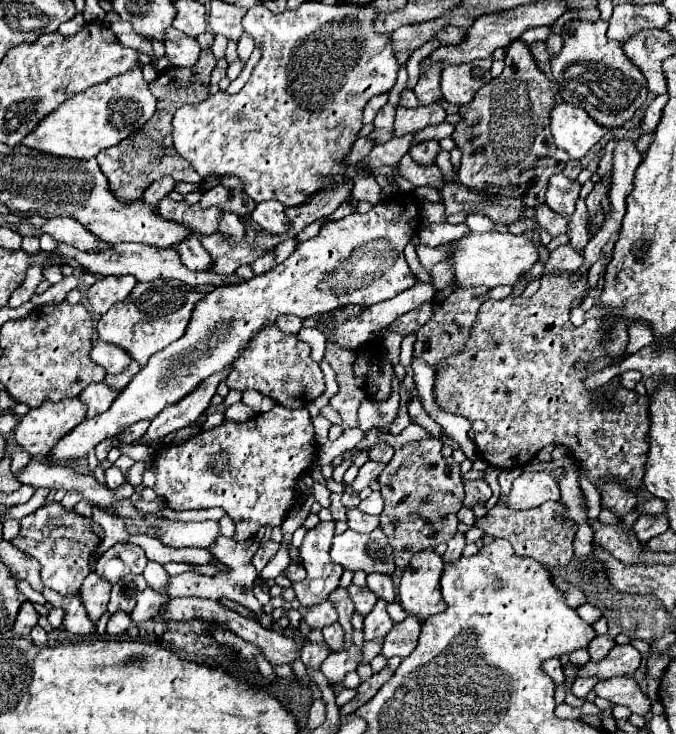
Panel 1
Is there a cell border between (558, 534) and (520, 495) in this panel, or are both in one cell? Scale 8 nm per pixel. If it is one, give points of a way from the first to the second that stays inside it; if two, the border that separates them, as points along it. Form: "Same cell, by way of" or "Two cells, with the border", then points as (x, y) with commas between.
Two cells, with the border (522, 472), (513, 482), (509, 495), (505, 498), (506, 505), (515, 510), (530, 510), (548, 501), (561, 502)

